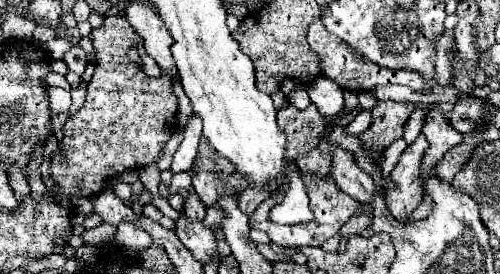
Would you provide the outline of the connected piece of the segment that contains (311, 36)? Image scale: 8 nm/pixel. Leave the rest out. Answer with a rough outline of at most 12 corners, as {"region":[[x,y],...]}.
{"region":[[320,19],[308,45],[322,75],[344,91],[408,85],[424,93],[438,87],[414,71],[390,71],[330,35]]}

